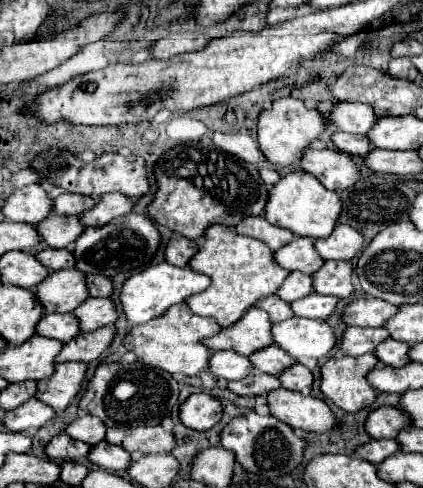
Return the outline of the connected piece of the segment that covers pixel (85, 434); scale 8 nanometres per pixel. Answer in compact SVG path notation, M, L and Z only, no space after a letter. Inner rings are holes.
M84 414L84 416L76 418L74 422L70 422L64 432L74 440L80 440L80 442L86 442L86 444L96 444L96 442L104 440L106 426L96 416Z

